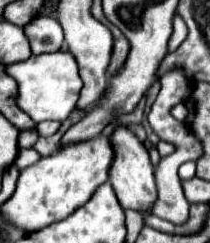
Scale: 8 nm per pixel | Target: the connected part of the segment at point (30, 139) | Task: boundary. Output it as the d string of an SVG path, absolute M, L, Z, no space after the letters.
M36 128L20 131L18 137L18 146L21 149L30 148L36 143L37 139L38 132L36 132Z

